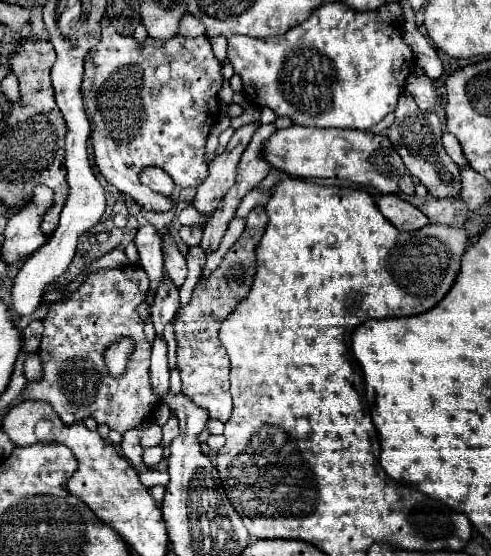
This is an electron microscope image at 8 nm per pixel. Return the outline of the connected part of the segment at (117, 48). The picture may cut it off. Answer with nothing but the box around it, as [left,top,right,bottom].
[81,17,223,213]

